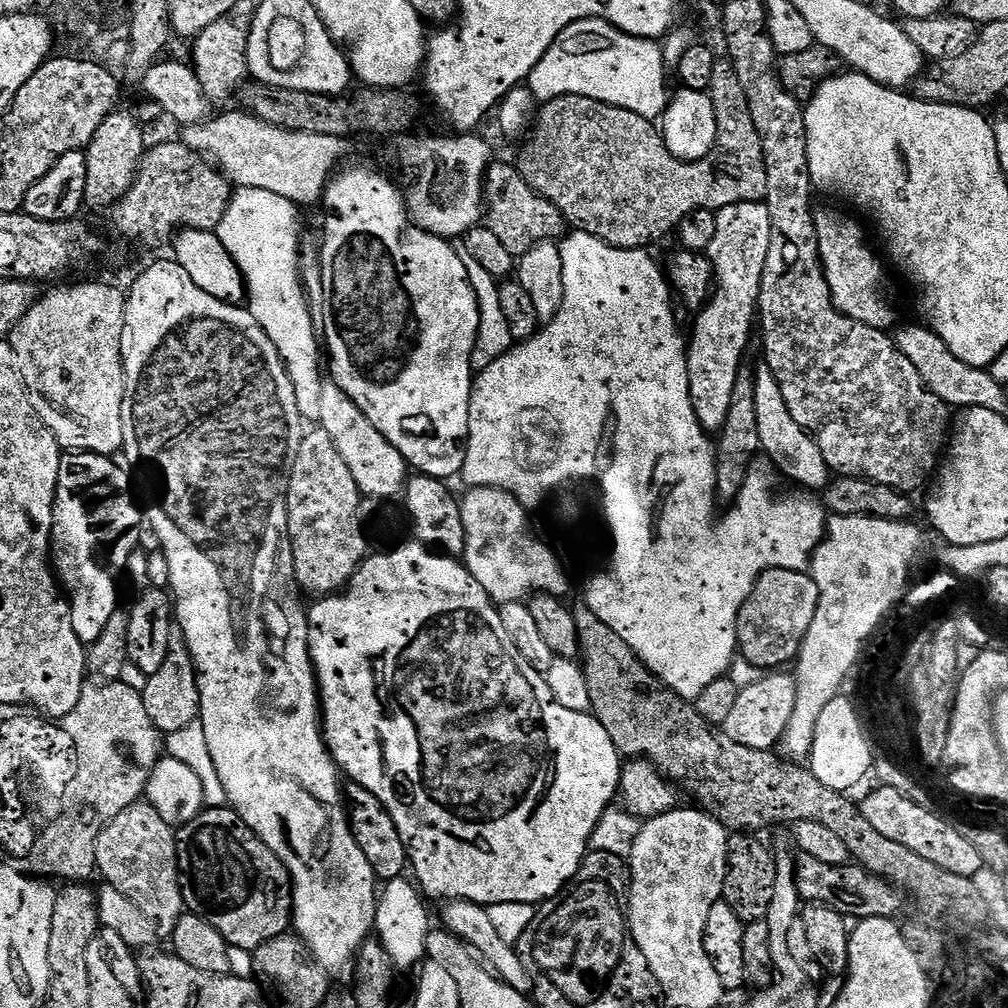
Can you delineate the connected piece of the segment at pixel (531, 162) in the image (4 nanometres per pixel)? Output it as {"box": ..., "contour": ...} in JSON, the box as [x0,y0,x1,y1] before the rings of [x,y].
{"box":[518,75,768,249],"contour":[[[721,75],[714,85],[714,103],[716,106],[716,116],[720,120],[720,135],[718,143],[712,150],[710,156],[704,157],[702,160],[689,160],[687,162],[674,162],[674,157],[668,151],[666,142],[664,141],[664,133],[653,121],[647,120],[642,114],[634,114],[625,108],[618,106],[610,106],[606,102],[598,102],[594,98],[586,98],[585,96],[559,96],[553,100],[547,101],[543,105],[544,108],[539,109],[538,115],[534,120],[534,127],[531,129],[530,135],[527,137],[528,145],[524,148],[524,153],[520,156],[518,167],[520,173],[526,178],[526,182],[535,192],[547,198],[551,204],[558,206],[558,210],[569,221],[572,220],[583,231],[589,232],[591,236],[596,236],[599,240],[605,240],[610,246],[615,248],[643,248],[647,249],[648,244],[656,244],[663,236],[668,236],[679,229],[685,216],[694,214],[695,211],[710,211],[715,213],[717,210],[726,206],[734,206],[738,202],[754,202],[755,200],[763,201],[768,194],[768,163],[764,160],[764,137],[758,130],[758,126],[754,122],[754,118],[748,109],[748,99],[744,93],[744,88],[735,75]]]}

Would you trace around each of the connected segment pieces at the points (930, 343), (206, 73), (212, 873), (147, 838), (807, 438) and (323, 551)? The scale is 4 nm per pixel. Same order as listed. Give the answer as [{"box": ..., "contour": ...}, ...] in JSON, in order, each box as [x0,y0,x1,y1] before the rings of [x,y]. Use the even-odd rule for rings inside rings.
[{"box":[895,323,1004,410],"contour":[[[923,323],[912,324],[909,328],[904,328],[900,333],[895,333],[896,345],[914,362],[914,366],[922,374],[922,378],[928,384],[928,388],[938,398],[942,398],[949,406],[961,404],[961,409],[967,410],[973,406],[977,408],[991,408],[999,405],[999,400],[1003,398],[1004,392],[999,383],[993,380],[991,371],[983,368],[971,368],[969,364],[964,364],[952,353],[950,346],[938,334]]]},{"box":[191,12,254,101],"contour":[[[235,12],[223,16],[193,39],[191,63],[196,69],[198,82],[202,82],[202,88],[208,95],[209,101],[230,99],[236,91],[237,95],[245,87],[249,79],[248,46],[254,22],[242,13]]]},{"box":[186,807,294,954],"contour":[[[231,807],[208,808],[190,825],[192,837],[186,848],[186,876],[192,879],[190,908],[195,915],[203,916],[222,934],[233,949],[241,948],[248,954],[255,953],[262,942],[285,935],[294,924],[294,885],[292,874],[276,857],[274,850]]]},{"box":[96,802,186,938],"contour":[[[137,802],[129,806],[122,814],[118,814],[118,818],[114,818],[104,827],[102,834],[98,838],[98,846],[96,847],[96,866],[99,875],[104,875],[105,877],[103,879],[107,881],[107,883],[125,892],[126,895],[136,903],[138,910],[142,910],[146,914],[146,918],[150,918],[156,923],[157,933],[164,938],[170,938],[174,934],[174,928],[178,926],[181,916],[185,915],[186,912],[186,892],[185,889],[184,892],[180,889],[180,876],[182,880],[182,852],[181,849],[180,852],[176,849],[176,836],[172,832],[175,832],[173,825],[168,824],[167,821],[164,820],[157,808],[152,807],[152,805],[147,802]]]},{"box":[755,368,832,491],"contour":[[[763,368],[755,379],[755,409],[758,410],[758,430],[761,435],[761,449],[772,457],[779,454],[786,458],[802,476],[803,480],[812,488],[825,491],[832,480],[832,471],[826,462],[822,450],[811,436],[811,433],[794,421],[789,408],[785,404],[785,395],[782,394],[781,384],[770,368]]]},{"box":[288,430,369,594],"contour":[[[323,430],[309,431],[304,445],[292,465],[292,485],[288,491],[288,521],[292,535],[292,547],[296,549],[298,579],[305,589],[320,594],[336,594],[349,587],[350,581],[360,571],[369,555],[368,540],[360,525],[360,500],[362,493],[346,458],[338,450],[336,441]]]}]

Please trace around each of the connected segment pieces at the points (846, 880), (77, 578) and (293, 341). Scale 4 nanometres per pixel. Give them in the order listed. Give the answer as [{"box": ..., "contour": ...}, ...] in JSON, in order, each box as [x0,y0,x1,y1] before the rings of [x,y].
[{"box":[796,855,900,921],"contour":[[[801,855],[796,865],[796,882],[801,901],[811,902],[813,905],[828,905],[839,909],[845,918],[856,916],[857,921],[870,918],[891,919],[900,908],[897,889],[863,866],[836,867],[817,858]]]},{"box":[54,452,144,642],"contour":[[[76,452],[75,454],[63,461],[60,466],[60,485],[56,487],[56,523],[54,525],[54,564],[58,569],[59,579],[62,581],[63,587],[66,589],[67,595],[70,597],[72,606],[72,616],[75,622],[75,630],[79,633],[82,640],[86,642],[95,642],[100,639],[105,628],[113,623],[112,620],[116,616],[116,607],[120,604],[120,584],[116,579],[120,575],[129,571],[130,565],[137,555],[136,547],[140,544],[140,527],[144,524],[144,516],[140,513],[140,508],[136,505],[136,496],[132,493],[132,480],[115,464],[115,459],[99,456],[97,452]]]},{"box":[214,188,326,422],"contour":[[[242,188],[235,193],[232,203],[228,206],[228,212],[214,231],[243,273],[247,297],[250,300],[252,298],[250,310],[262,330],[266,330],[266,334],[274,342],[278,354],[284,359],[284,365],[287,366],[294,382],[300,412],[305,421],[312,422],[323,417],[326,395],[324,396],[324,380],[320,377],[320,344],[316,341],[317,321],[312,315],[302,279],[300,216],[296,212],[299,212],[297,205],[291,204],[286,198],[278,198],[278,194],[270,194],[270,190]]]}]

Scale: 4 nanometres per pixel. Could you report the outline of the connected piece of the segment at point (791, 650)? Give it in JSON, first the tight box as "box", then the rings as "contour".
{"box":[737,568,821,670],"contour":[[[771,568],[769,571],[763,573],[760,576],[759,582],[755,586],[755,590],[751,592],[748,596],[746,602],[743,604],[743,608],[740,611],[739,618],[737,620],[737,645],[741,654],[741,657],[750,661],[754,666],[761,668],[763,670],[778,670],[778,668],[790,661],[795,661],[798,654],[800,653],[800,648],[804,643],[805,637],[808,634],[811,626],[813,626],[813,620],[817,616],[817,612],[820,609],[821,602],[821,590],[818,588],[818,584],[815,579],[813,579],[811,573],[792,571],[789,568]]]}

